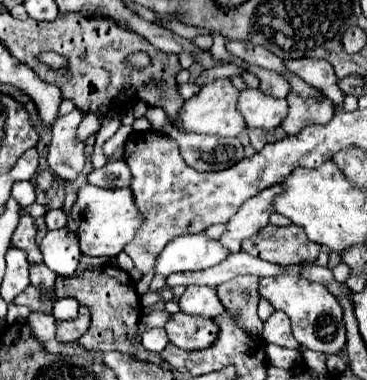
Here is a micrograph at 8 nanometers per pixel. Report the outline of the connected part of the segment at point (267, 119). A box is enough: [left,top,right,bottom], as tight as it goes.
[239,89,289,129]

